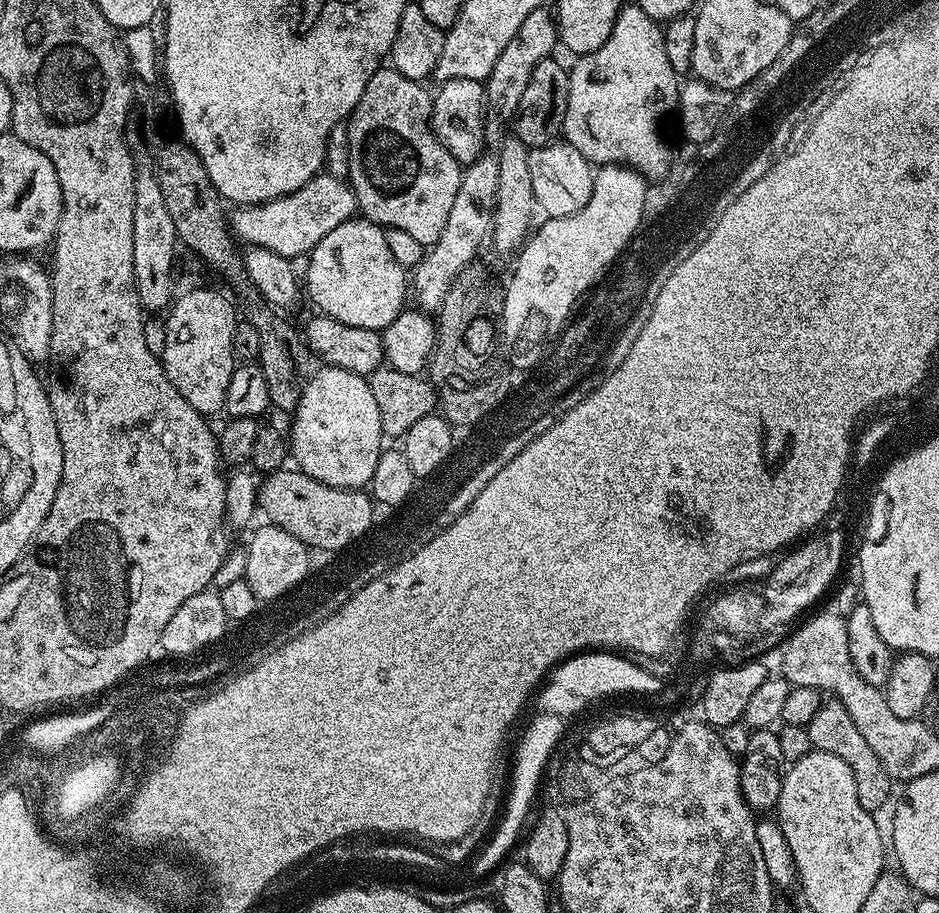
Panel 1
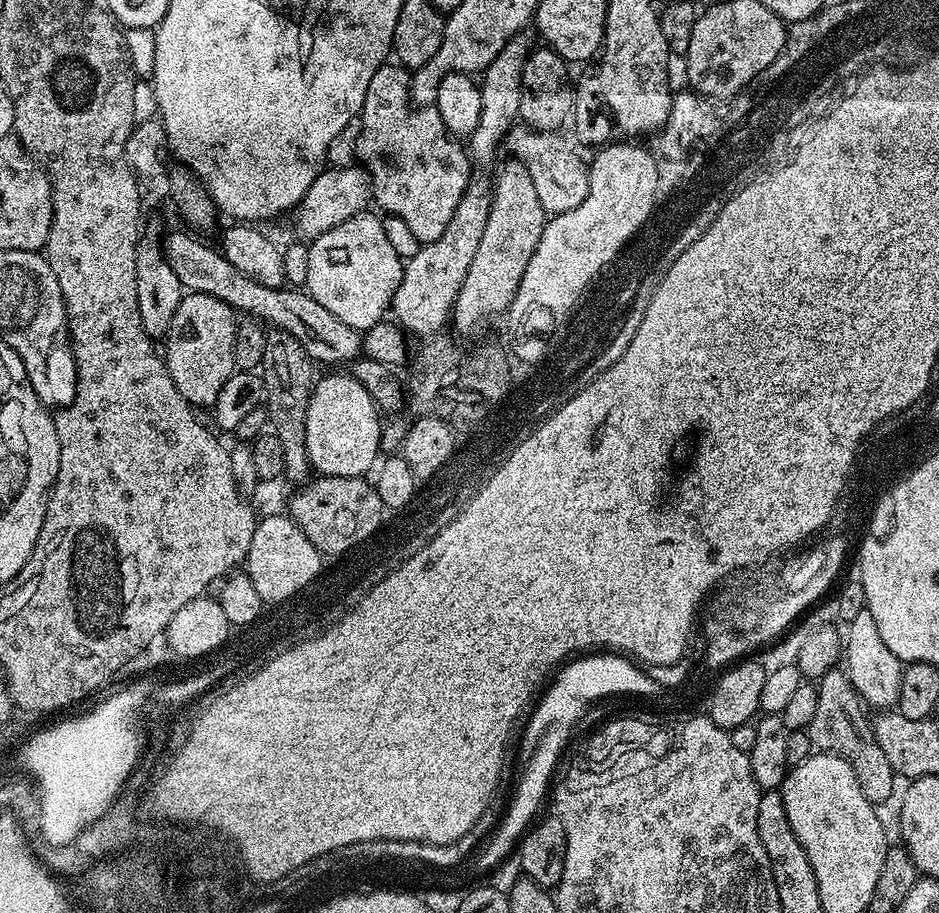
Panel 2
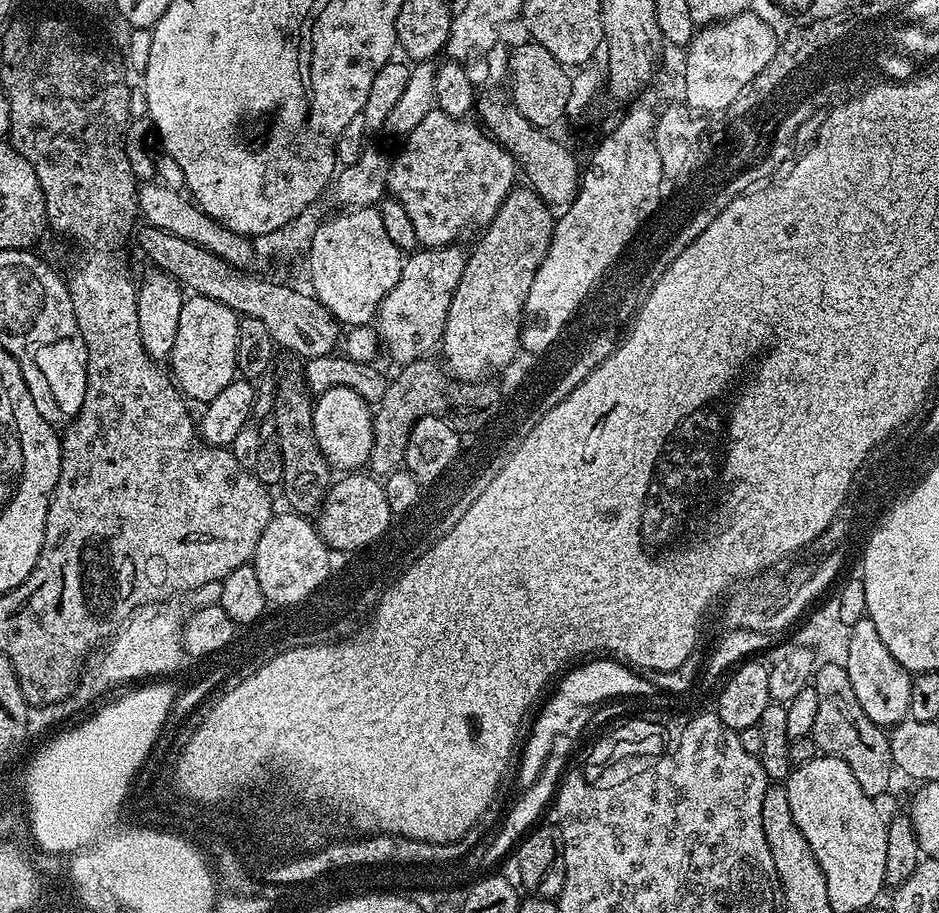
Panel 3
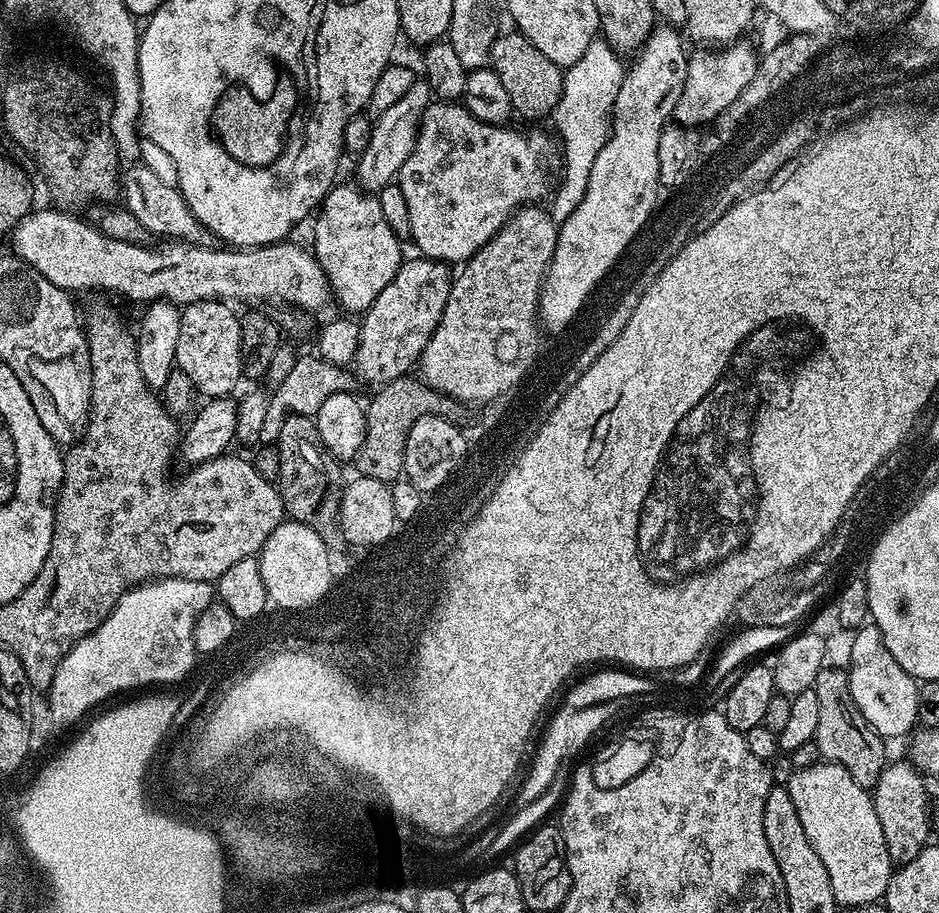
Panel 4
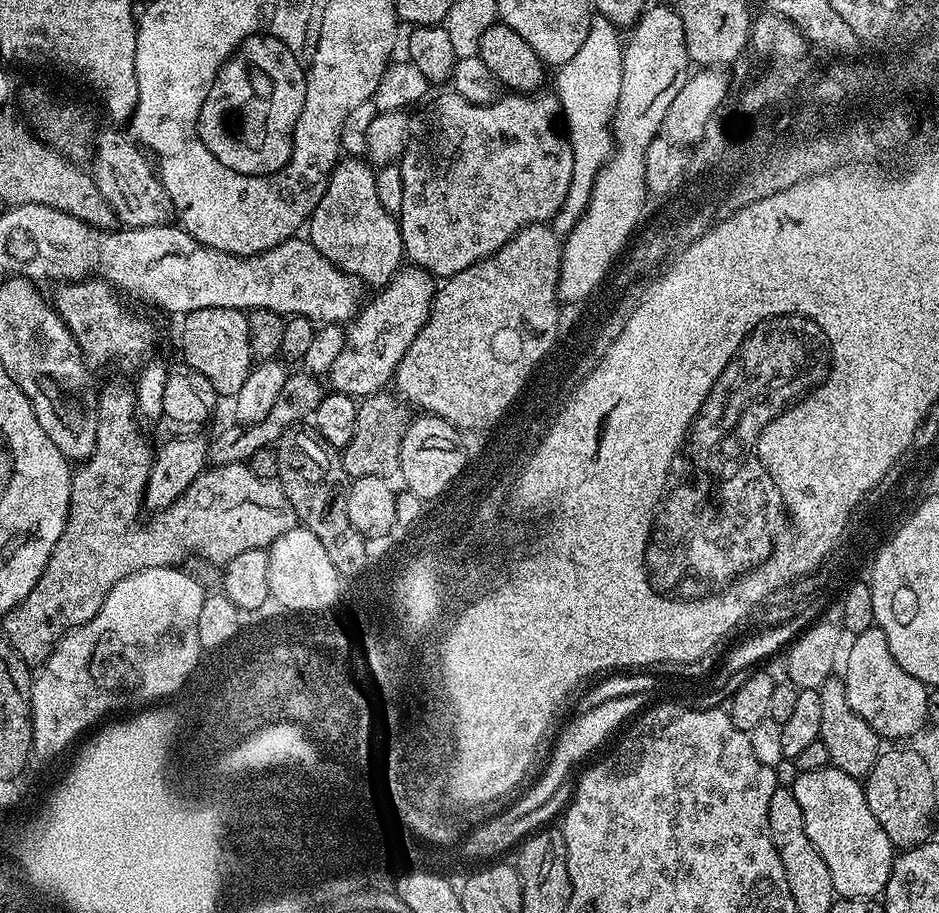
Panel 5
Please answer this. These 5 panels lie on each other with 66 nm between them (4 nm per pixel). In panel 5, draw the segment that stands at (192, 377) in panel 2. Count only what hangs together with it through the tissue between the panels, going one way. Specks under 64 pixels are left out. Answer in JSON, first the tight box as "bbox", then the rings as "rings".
{"bbox":[183,308,254,397],"rings":[[[207,308],[187,313],[183,320],[183,362],[204,374],[221,397],[235,397],[254,367],[247,315],[238,308]]]}

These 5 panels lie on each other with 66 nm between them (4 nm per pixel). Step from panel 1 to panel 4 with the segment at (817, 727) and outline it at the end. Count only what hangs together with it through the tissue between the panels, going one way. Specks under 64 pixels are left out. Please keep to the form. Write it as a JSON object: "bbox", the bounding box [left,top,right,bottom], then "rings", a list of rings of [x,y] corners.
{"bbox":[814,666,886,790],"rings":[[[831,666],[818,670],[814,687],[820,708],[815,741],[821,757],[825,761],[843,766],[850,774],[850,778],[858,782],[858,786],[869,790],[875,789],[878,778],[886,766],[885,741],[872,729],[870,722],[866,722],[862,710],[858,710],[850,694],[847,671],[843,667]]]}

